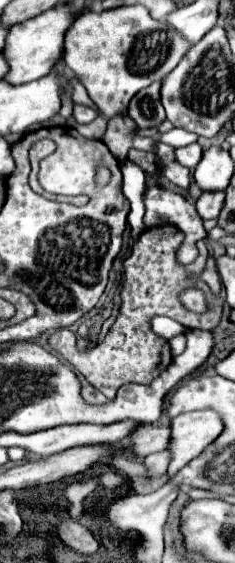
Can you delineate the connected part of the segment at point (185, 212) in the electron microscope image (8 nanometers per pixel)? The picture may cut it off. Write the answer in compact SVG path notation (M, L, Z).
M148 174L146 190L143 196L145 204L144 223L147 228L158 226L161 220L169 220L169 224L181 228L185 232L183 244L177 251L177 260L183 265L190 264L198 255L197 240L207 236L203 220L195 206L187 202L187 198L175 190L163 188L153 174Z

